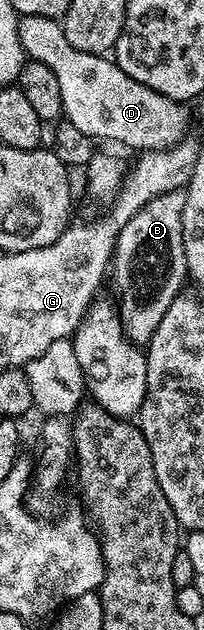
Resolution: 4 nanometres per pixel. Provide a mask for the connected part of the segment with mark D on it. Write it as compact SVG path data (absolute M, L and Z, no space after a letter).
M22 16L18 27L18 37L21 39L24 54L30 60L45 63L53 71L60 88L66 122L75 126L87 138L117 141L127 147L139 149L135 151L170 148L172 144L184 138L187 113L184 110L186 108L180 102L171 100L169 97L153 91L152 88L145 87L143 83L131 79L129 75L121 71L114 60L102 54L95 55L75 49L67 41L63 28L57 19L46 18L45 16Z

